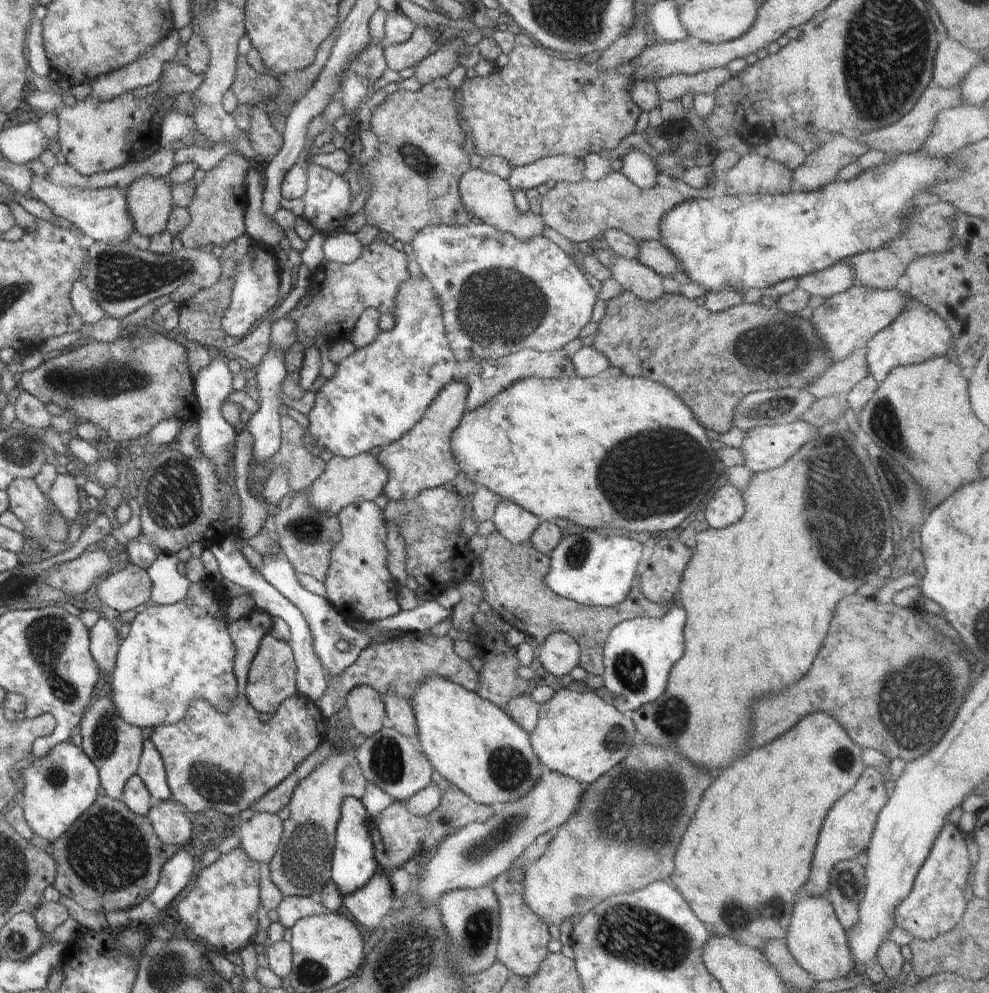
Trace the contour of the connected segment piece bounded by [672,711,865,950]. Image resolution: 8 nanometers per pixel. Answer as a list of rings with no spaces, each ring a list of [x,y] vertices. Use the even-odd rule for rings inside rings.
[[[822,711],[807,714],[788,732],[775,738],[770,744],[738,758],[730,768],[726,768],[714,780],[714,784],[708,788],[708,792],[704,792],[704,796],[699,800],[700,804],[698,804],[694,818],[690,820],[688,828],[684,831],[680,848],[676,850],[676,858],[674,858],[676,870],[672,874],[672,884],[678,888],[678,892],[688,902],[692,912],[696,914],[696,918],[702,920],[711,935],[733,938],[758,950],[761,950],[767,940],[774,938],[785,940],[794,905],[801,899],[803,886],[810,878],[813,854],[825,816],[832,805],[858,782],[865,769],[861,757],[862,749],[849,737],[847,732],[848,730],[845,730],[836,719],[833,719],[831,714],[824,714]]]

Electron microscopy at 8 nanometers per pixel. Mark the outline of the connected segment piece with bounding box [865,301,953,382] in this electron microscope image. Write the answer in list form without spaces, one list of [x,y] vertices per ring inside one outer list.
[[[912,301],[899,315],[880,332],[877,332],[868,342],[865,352],[869,374],[878,382],[882,382],[888,373],[894,368],[902,365],[917,365],[925,363],[937,356],[949,356],[953,347],[953,336],[948,325],[932,309],[929,309],[920,301]]]

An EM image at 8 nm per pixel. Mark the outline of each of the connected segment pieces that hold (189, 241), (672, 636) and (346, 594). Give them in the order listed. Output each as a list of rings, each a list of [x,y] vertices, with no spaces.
[[[239,152],[227,154],[218,165],[206,172],[204,181],[195,189],[192,202],[187,206],[191,221],[185,226],[178,238],[184,247],[199,249],[214,244],[225,247],[245,232],[245,212],[247,209],[246,175],[249,173],[248,159]]]
[[[675,605],[666,613],[666,616],[662,614],[662,618],[658,620],[655,617],[636,617],[629,621],[622,621],[610,631],[607,641],[602,646],[605,666],[602,677],[603,686],[611,692],[612,703],[618,712],[629,714],[644,706],[646,702],[656,700],[666,690],[670,668],[676,660],[682,658],[682,652],[684,652],[684,624],[686,624],[686,612],[682,606]]]
[[[374,501],[352,503],[340,510],[337,517],[341,526],[341,539],[331,552],[330,568],[323,582],[326,599],[336,609],[344,608],[348,612],[354,612],[356,618],[368,622],[387,619],[400,612],[396,597],[401,586],[388,570],[386,520],[380,507]]]

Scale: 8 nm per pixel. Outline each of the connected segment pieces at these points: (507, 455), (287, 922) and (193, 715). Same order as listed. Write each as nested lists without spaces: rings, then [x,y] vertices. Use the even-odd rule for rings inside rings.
[[[624,373],[618,377],[606,374],[600,377],[563,376],[561,379],[526,377],[515,380],[487,403],[466,411],[462,415],[459,425],[453,432],[451,447],[459,463],[460,471],[463,470],[478,487],[490,489],[494,494],[501,496],[502,500],[515,502],[524,510],[536,515],[541,521],[550,522],[556,518],[563,518],[585,526],[586,529],[605,532],[608,528],[622,528],[622,530],[634,530],[637,533],[650,532],[656,535],[676,528],[683,520],[694,515],[699,508],[698,504],[702,502],[726,468],[716,450],[710,446],[706,429],[700,426],[691,408],[688,408],[678,396],[674,396],[672,389],[668,390],[662,384],[650,382],[642,377],[629,377]]]
[[[284,897],[276,909],[279,916],[279,922],[284,928],[292,928],[298,920],[312,915],[321,915],[326,913],[325,906],[317,897]]]
[[[255,607],[228,625],[236,651],[233,671],[237,678],[237,697],[227,713],[219,713],[207,700],[196,699],[178,722],[154,727],[150,739],[163,760],[173,800],[187,812],[199,813],[210,809],[225,815],[239,815],[242,810],[251,808],[272,787],[280,784],[310,753],[323,748],[327,734],[326,718],[309,697],[296,694],[286,698],[268,722],[258,719],[259,713],[247,700],[249,666],[256,656],[262,637],[270,632],[272,624],[271,616]]]

